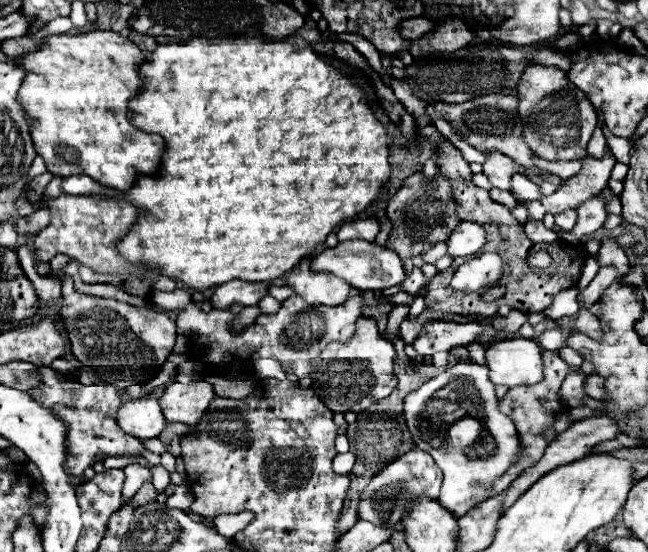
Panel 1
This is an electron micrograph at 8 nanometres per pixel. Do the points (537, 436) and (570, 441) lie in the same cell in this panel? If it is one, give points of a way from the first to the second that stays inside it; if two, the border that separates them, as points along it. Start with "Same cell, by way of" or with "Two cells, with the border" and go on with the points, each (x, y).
Two cells, with the border (531, 466), (534, 466), (542, 458), (547, 446), (559, 434), (565, 433), (565, 430), (568, 430), (572, 424)

